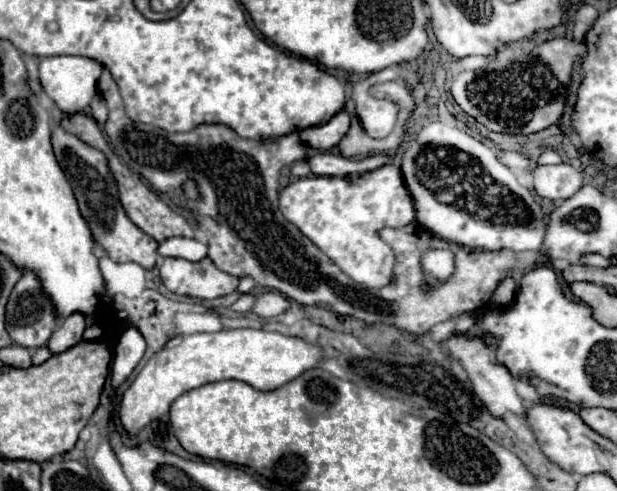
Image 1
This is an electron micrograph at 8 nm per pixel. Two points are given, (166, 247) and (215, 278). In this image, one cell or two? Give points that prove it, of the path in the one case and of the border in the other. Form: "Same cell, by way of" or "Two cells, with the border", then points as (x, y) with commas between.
Two cells, with the border (161, 258), (183, 258), (184, 260), (189, 260), (190, 262), (199, 262), (200, 260), (202, 260), (202, 258), (205, 258), (207, 255)

